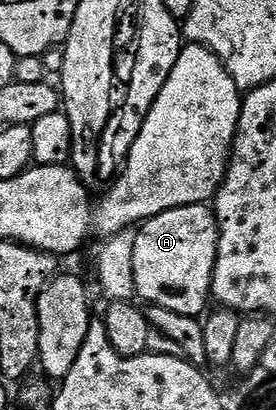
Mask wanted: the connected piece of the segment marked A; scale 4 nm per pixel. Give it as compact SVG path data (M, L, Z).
M208 203L170 209L153 219L147 219L135 236L133 265L137 296L153 307L203 316L204 306L210 303L220 236L215 210Z

